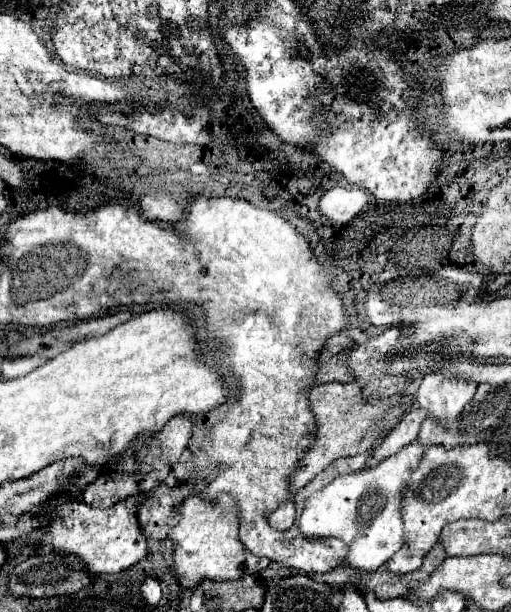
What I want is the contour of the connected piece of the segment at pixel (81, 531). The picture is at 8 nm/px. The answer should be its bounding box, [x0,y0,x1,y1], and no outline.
[43,496,149,574]

